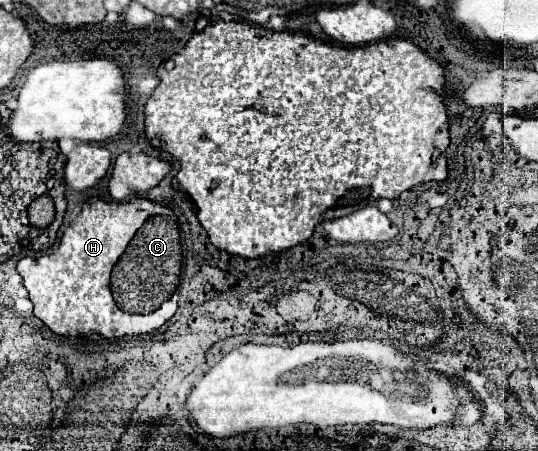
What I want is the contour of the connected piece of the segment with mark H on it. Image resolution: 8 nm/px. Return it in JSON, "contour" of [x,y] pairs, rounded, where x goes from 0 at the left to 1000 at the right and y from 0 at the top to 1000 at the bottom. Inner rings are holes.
{"contour":[[[247,439],[240,448],[158,448],[147,479],[125,501],[113,541],[99,563],[72,572],[50,568],[32,585],[46,639],[54,643],[54,665],[65,674],[61,696],[113,745],[225,749],[236,741],[273,741],[303,723],[329,687],[329,647],[318,661],[307,661],[303,647],[296,656],[288,643],[270,661],[273,678],[258,683],[258,692],[232,692],[214,674],[203,643],[203,608],[217,572],[232,559],[266,492],[292,470],[296,452],[273,439]],[[262,687],[273,696],[262,696]]]}

